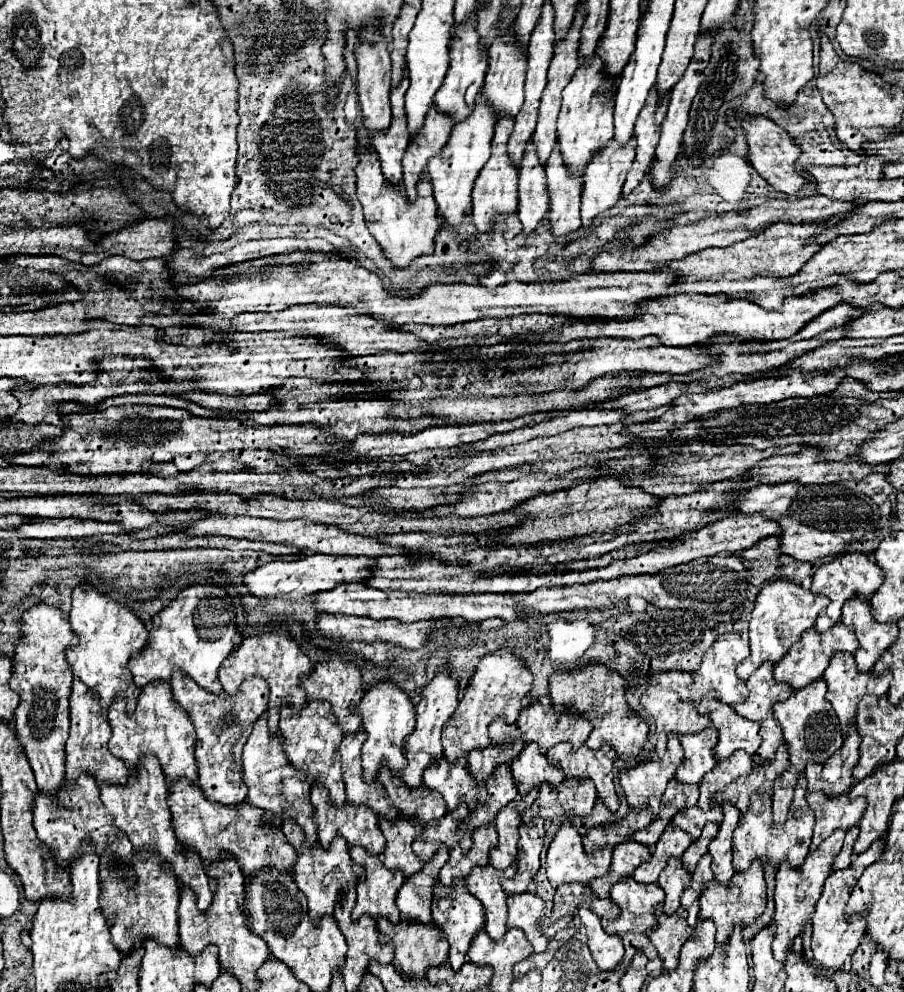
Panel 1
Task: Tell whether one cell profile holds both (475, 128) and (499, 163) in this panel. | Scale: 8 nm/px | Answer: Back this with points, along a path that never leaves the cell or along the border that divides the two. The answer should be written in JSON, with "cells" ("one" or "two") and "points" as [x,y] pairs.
{"cells":"two","points":[[471,211],[472,192],[475,181],[485,163],[489,161],[492,153],[492,140],[496,121]]}

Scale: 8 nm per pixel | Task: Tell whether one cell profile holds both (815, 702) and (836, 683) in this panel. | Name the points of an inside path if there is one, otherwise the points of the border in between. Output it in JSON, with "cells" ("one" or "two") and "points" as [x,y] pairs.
{"cells":"two","points":[[823,676],[826,679],[827,686],[825,699],[833,706],[838,722],[841,724],[842,732],[845,735]]}

